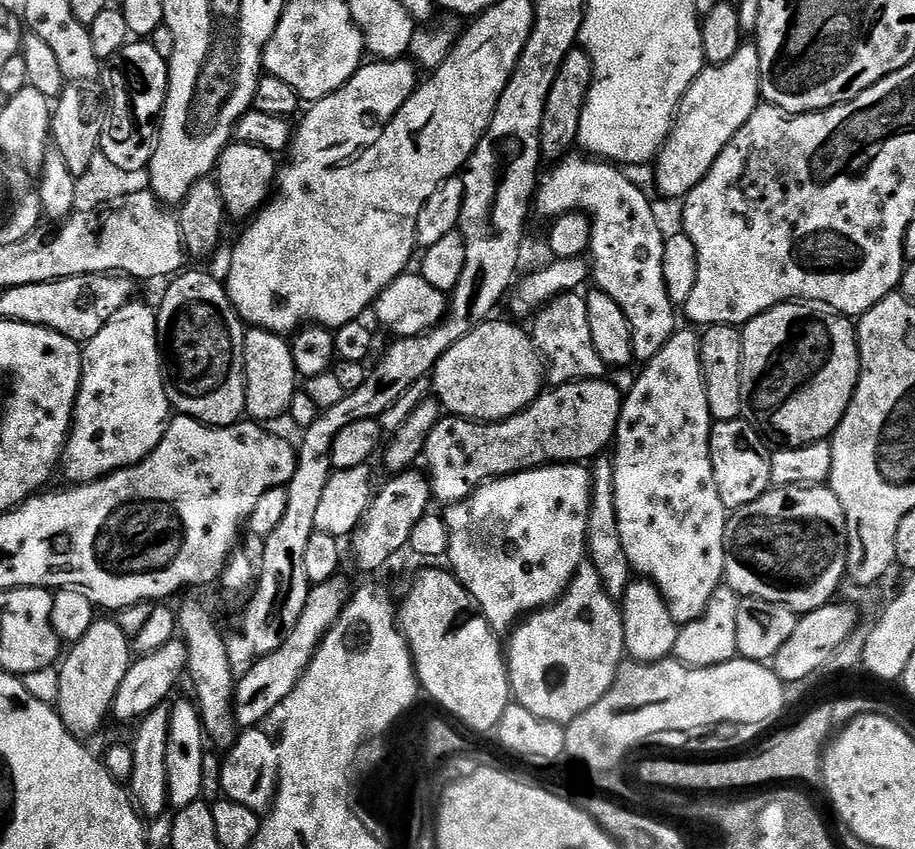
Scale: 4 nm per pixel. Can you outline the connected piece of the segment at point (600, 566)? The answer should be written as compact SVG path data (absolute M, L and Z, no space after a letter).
M601 454L591 461L592 497L590 498L590 514L586 522L586 534L588 546L587 559L598 570L598 578L602 580L602 586L606 594L614 601L623 601L628 587L632 585L634 573L630 566L630 560L626 558L626 550L622 550L622 534L618 534L618 510L614 502L614 466L613 457Z

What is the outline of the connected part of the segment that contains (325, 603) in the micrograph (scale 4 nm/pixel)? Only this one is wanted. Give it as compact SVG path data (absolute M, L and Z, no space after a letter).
M336 575L331 580L321 584L313 584L309 587L306 606L286 642L278 646L269 656L261 656L255 662L256 665L237 679L232 693L232 713L236 715L237 725L247 730L263 725L264 719L271 712L275 713L283 704L287 696L292 693L292 688L300 679L304 671L308 669L308 663L316 652L324 635L332 628L332 624L340 617L340 611L347 606L350 599L350 587L342 578L343 575Z

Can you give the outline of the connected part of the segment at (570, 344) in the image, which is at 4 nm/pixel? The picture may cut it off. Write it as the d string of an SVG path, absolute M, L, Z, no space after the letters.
M579 291L566 292L563 296L555 296L536 313L531 321L530 335L536 350L546 365L546 380L549 385L573 384L575 380L599 380L605 375L606 366L602 358L598 358L598 350L594 350L594 337L590 334L590 314L586 310L586 299Z

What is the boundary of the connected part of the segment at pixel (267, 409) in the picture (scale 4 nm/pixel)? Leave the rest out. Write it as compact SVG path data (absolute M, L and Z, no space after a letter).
M249 327L244 334L244 407L247 415L256 422L283 417L296 396L296 383L298 377L289 341L283 335L267 332L264 328Z

